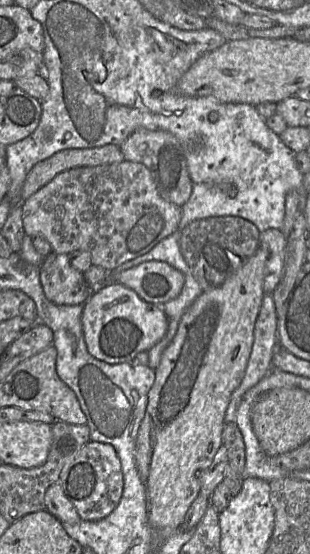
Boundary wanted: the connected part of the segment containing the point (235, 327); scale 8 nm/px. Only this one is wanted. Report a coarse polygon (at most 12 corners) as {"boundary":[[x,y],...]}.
{"boundary":[[269,250],[203,291],[163,351],[135,457],[181,527],[222,445]]}

